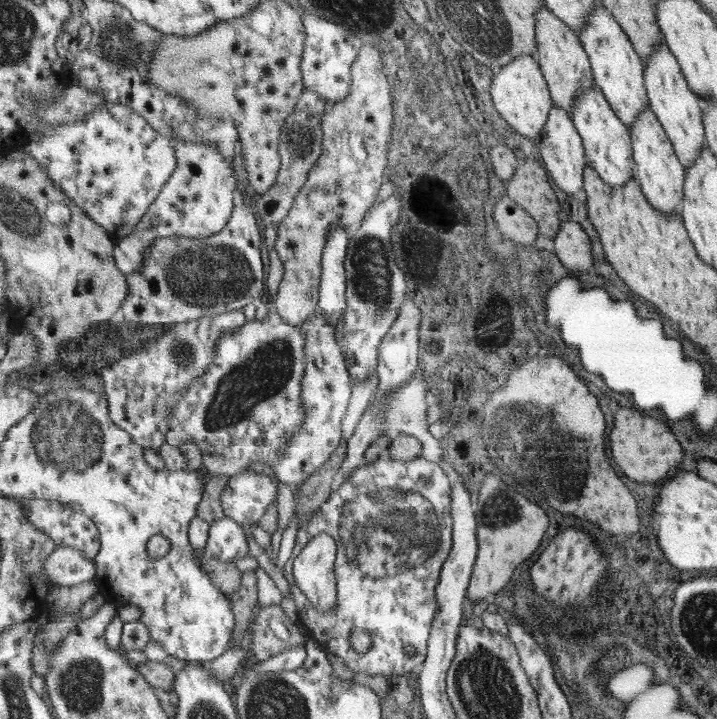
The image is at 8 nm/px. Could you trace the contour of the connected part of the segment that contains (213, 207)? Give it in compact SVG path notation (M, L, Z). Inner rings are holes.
M181 135L171 136L171 139L177 146L178 167L137 228L125 238L114 239L116 261L126 275L143 270L147 251L155 239L185 236L203 241L220 233L235 210L239 186L239 180L235 178L235 164L223 155L218 145L211 141L189 141Z

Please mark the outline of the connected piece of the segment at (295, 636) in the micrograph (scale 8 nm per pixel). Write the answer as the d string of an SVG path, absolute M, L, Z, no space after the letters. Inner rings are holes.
M271 604L259 610L255 623L253 659L257 662L279 655L293 647L306 643L305 637L299 632L296 622L289 622L283 606Z

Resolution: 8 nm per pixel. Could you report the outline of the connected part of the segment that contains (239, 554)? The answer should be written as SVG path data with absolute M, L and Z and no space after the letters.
M223 517L210 524L210 538L207 550L209 554L218 555L224 561L235 562L249 554L247 536L242 524L231 517Z

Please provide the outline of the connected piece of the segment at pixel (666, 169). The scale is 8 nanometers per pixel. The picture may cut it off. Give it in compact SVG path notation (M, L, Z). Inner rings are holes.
M651 108L639 114L639 120L629 126L633 139L634 159L636 166L636 180L642 186L647 200L663 215L679 213L683 198L683 184L686 180L686 169L678 160L670 139L666 136L661 122L654 116Z

